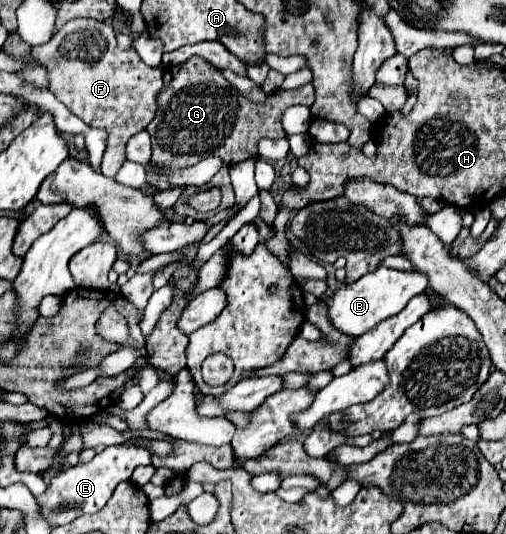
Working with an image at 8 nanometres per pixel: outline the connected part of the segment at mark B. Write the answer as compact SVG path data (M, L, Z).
M379 266L375 272L365 274L353 284L347 284L339 288L331 298L325 300L327 306L327 318L333 324L335 330L339 330L345 336L361 336L373 326L377 326L381 320L391 318L399 314L407 302L421 294L427 288L427 278L421 272L399 272L387 266Z

